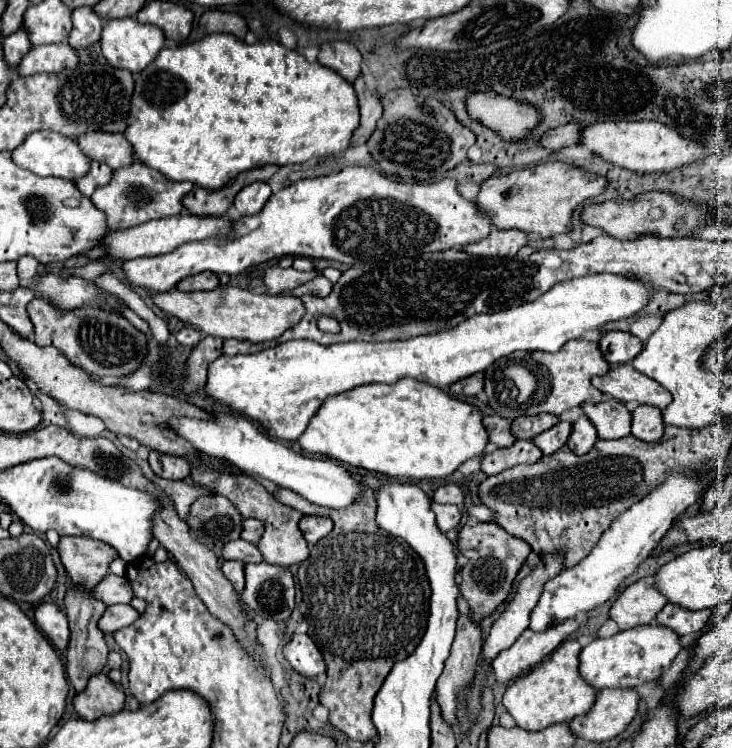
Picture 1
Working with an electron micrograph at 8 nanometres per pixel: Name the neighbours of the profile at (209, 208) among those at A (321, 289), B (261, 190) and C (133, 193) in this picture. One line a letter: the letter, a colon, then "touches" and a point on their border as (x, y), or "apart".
A: apart
B: touches (246, 186)
C: touches (183, 197)

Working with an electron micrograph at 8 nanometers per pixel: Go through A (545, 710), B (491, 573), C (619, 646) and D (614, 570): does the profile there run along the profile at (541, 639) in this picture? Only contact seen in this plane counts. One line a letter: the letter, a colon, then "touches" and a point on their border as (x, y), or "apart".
A: touches (538, 662)
B: apart
C: apart
D: touches (552, 624)

